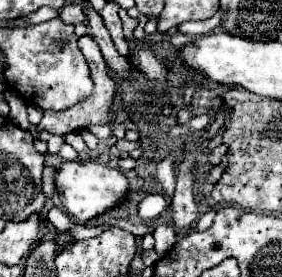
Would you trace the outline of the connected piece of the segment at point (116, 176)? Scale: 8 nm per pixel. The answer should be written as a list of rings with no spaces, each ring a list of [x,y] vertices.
[[[66,161],[56,169],[56,191],[60,195],[62,205],[68,209],[72,217],[76,217],[80,223],[88,223],[94,217],[104,215],[106,211],[122,205],[128,199],[130,183],[126,175],[118,169],[112,169],[108,165],[98,163],[80,163],[80,161]]]

